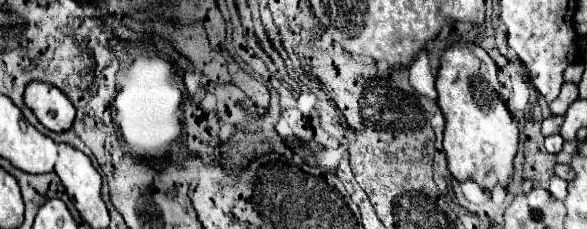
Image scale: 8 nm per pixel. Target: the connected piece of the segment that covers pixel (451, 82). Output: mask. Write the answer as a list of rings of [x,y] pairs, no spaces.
[[[457,41],[443,51],[437,71],[437,103],[445,115],[443,151],[447,155],[447,169],[457,181],[471,179],[483,189],[493,189],[497,183],[509,185],[519,143],[517,119],[501,101],[499,89],[497,65],[485,49],[475,43]]]

